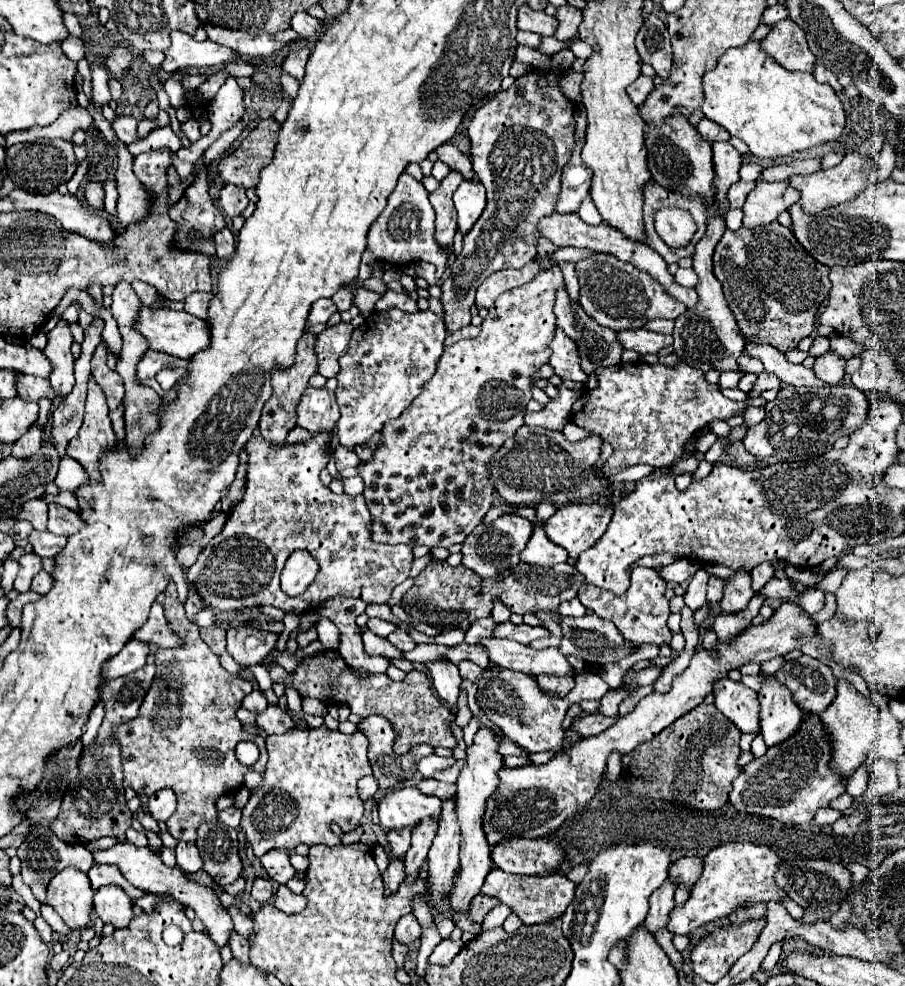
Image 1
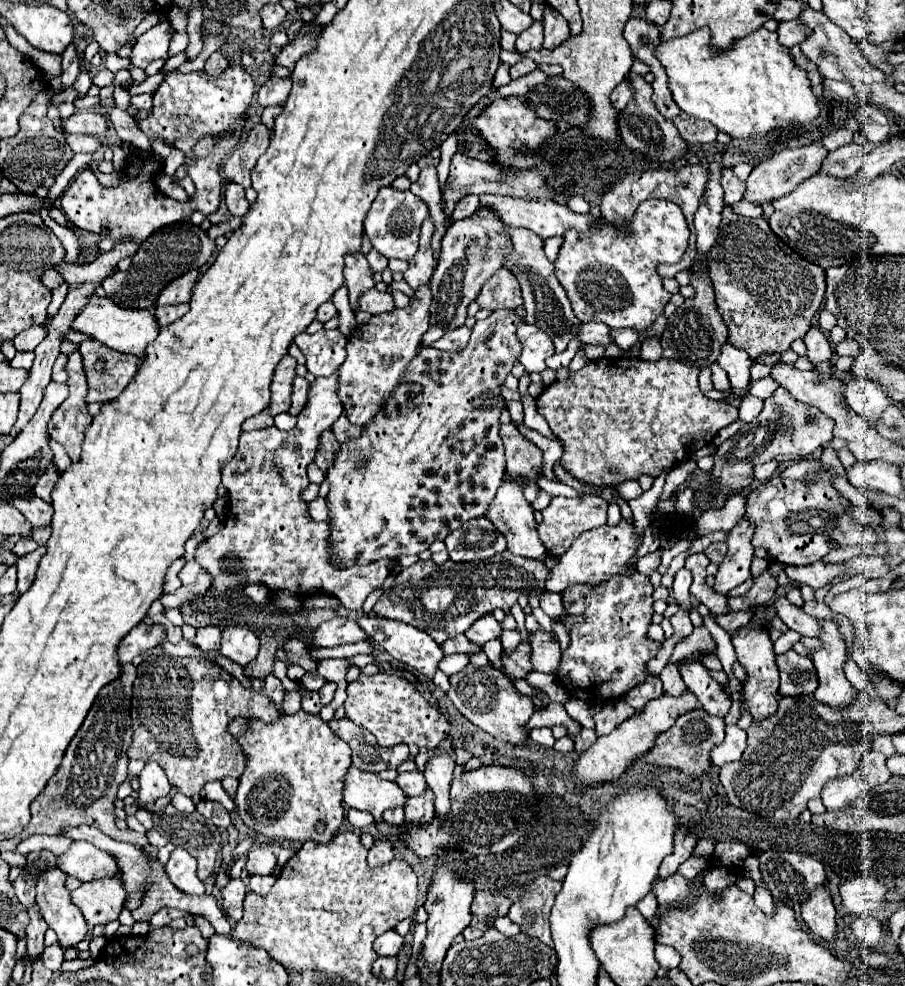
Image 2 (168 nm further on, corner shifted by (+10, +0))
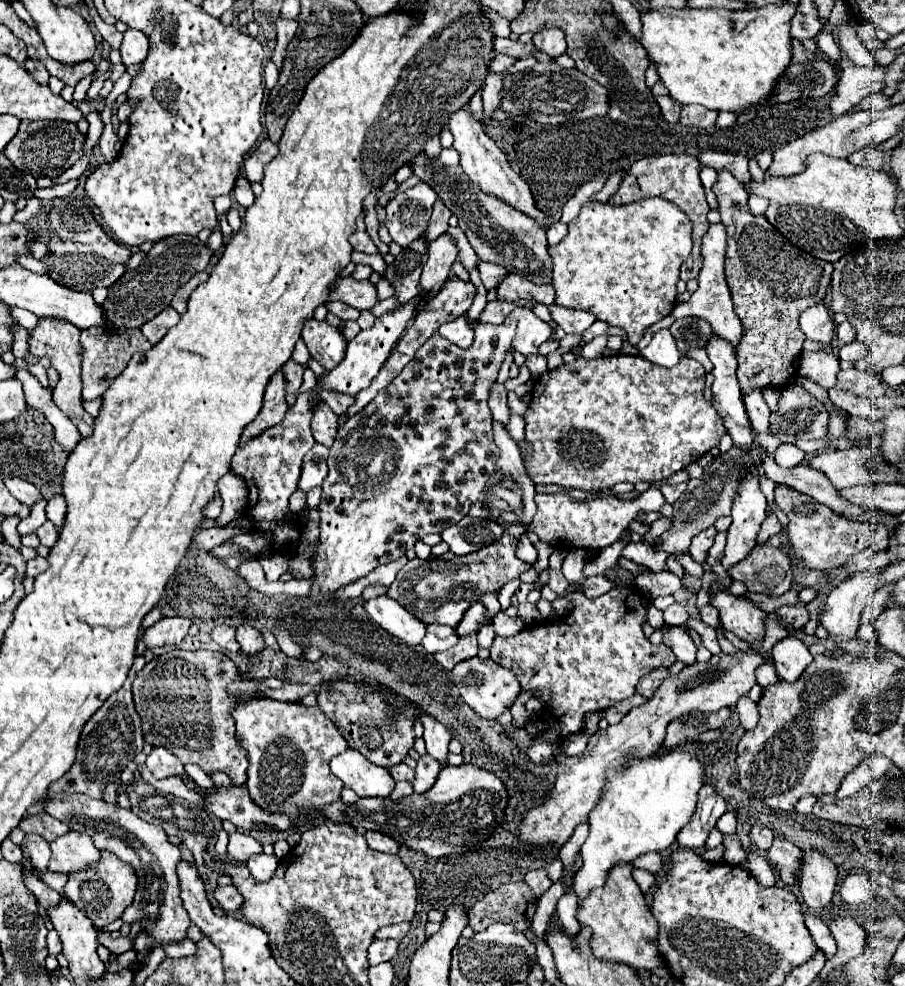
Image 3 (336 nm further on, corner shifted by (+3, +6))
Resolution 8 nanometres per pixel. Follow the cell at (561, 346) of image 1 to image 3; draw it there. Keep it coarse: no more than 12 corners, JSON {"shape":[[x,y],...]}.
{"shape":[[514,308],[504,324],[516,324],[512,348],[524,356],[552,334],[550,326],[528,308]]}

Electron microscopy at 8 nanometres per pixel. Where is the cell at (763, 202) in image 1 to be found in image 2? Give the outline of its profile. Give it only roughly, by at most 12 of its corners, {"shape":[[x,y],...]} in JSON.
{"shape":[[821,142],[773,154],[749,174],[755,206],[793,192],[821,168]]}

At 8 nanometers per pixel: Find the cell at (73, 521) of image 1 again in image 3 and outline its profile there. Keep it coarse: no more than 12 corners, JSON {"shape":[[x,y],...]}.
{"shape":[[14,476],[4,480],[16,500],[26,506],[40,498],[36,486]]}

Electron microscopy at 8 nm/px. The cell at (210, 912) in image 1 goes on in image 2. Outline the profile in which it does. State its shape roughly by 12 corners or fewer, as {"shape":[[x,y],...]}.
{"shape":[[73,842],[57,866],[81,882],[121,876],[117,860]]}

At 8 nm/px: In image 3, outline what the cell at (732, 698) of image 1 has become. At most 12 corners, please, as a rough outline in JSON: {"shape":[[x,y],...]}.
{"shape":[[666,626],[662,642],[680,662],[696,662],[696,646],[680,626]]}

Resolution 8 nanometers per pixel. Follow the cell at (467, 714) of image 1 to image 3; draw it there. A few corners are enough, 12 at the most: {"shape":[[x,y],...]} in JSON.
{"shape":[[420,756],[416,776],[414,792],[422,794],[436,782],[440,762]]}

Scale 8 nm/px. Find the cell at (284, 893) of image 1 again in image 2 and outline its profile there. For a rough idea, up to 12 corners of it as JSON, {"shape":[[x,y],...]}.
{"shape":[[251,876],[249,890],[267,896],[275,878]]}

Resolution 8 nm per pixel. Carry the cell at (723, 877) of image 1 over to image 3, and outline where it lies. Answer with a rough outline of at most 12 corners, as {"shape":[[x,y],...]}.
{"shape":[[656,852],[638,856],[634,868],[652,874],[662,870],[662,858]]}

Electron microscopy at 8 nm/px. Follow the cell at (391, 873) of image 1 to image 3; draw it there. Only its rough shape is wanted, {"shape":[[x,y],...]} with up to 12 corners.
{"shape":[[366,832],[372,850],[396,854],[398,842],[382,832]]}

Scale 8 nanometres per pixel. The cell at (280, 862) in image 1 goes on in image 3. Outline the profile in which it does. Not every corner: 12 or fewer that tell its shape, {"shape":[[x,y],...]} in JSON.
{"shape":[[232,832],[228,854],[236,862],[260,854],[262,844],[244,832]]}

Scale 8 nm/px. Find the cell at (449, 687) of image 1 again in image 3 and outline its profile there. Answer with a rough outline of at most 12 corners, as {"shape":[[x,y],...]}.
{"shape":[[386,594],[366,600],[372,622],[410,646],[424,624]]}

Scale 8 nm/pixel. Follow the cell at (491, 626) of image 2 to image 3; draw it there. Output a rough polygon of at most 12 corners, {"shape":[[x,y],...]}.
{"shape":[[478,602],[464,612],[454,628],[458,636],[468,636],[480,628],[484,606]]}

